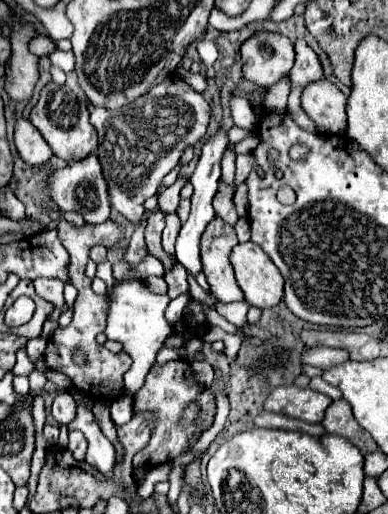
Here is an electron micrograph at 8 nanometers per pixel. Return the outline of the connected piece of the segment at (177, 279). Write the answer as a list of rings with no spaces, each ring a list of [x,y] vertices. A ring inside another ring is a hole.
[[[177,265],[171,273],[167,273],[167,275],[163,275],[163,279],[167,281],[167,285],[169,285],[169,297],[171,299],[175,299],[177,295],[181,295],[181,293],[185,293],[187,289],[189,289],[189,283],[187,283],[187,273],[183,273],[183,265]]]

